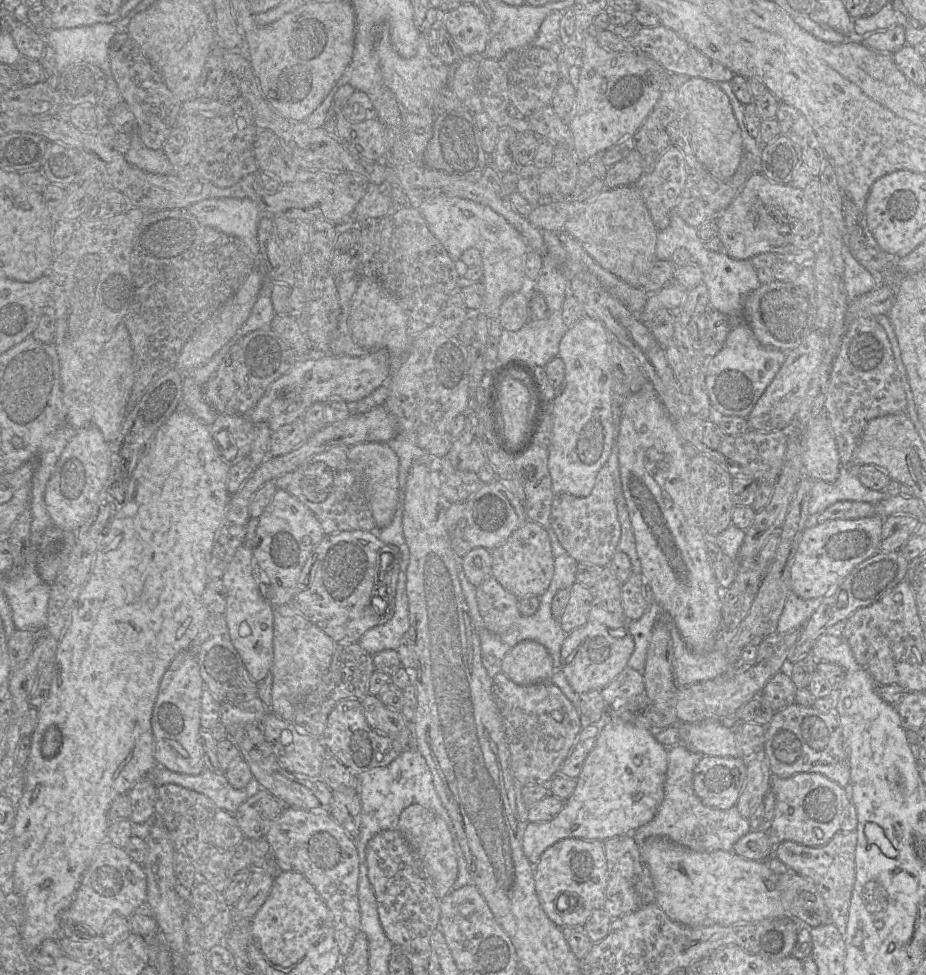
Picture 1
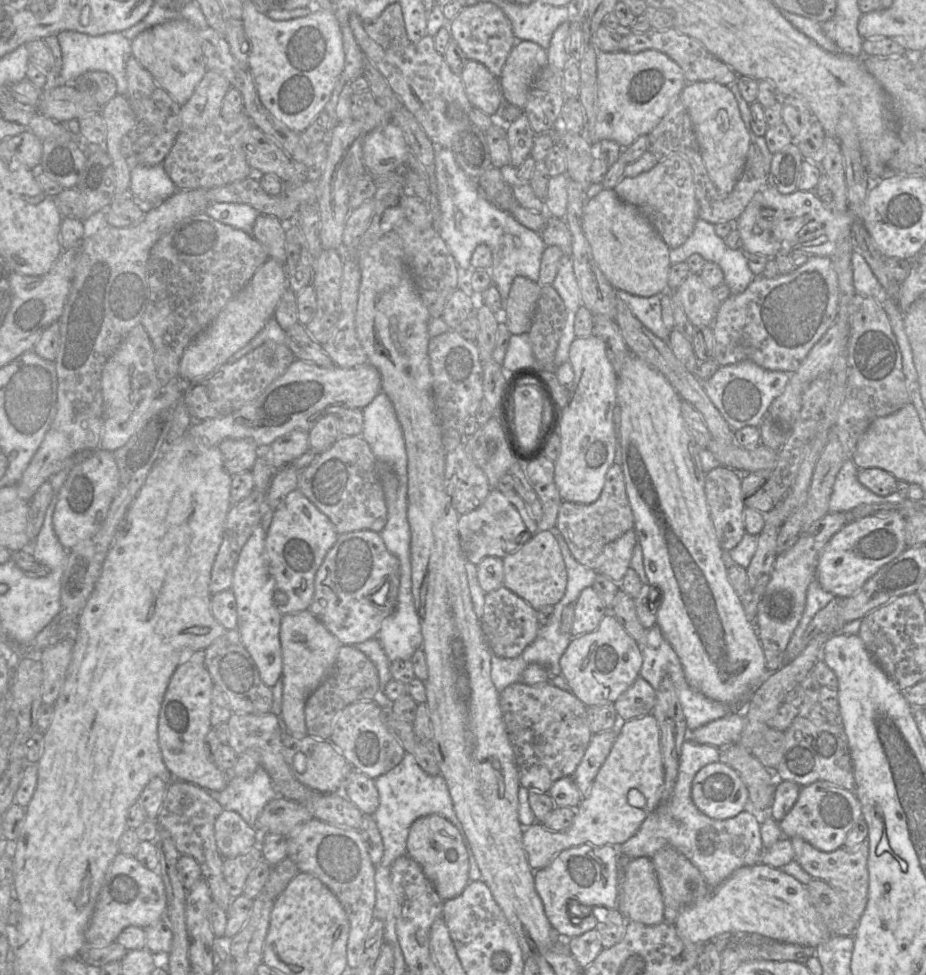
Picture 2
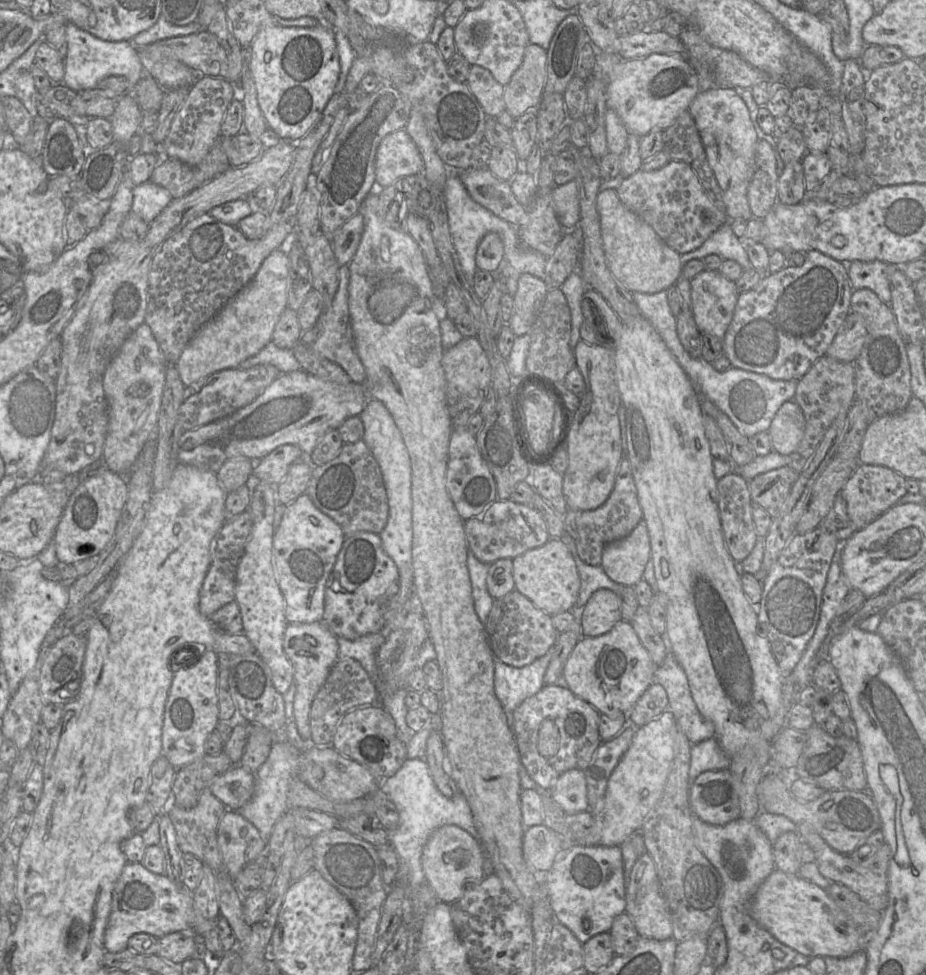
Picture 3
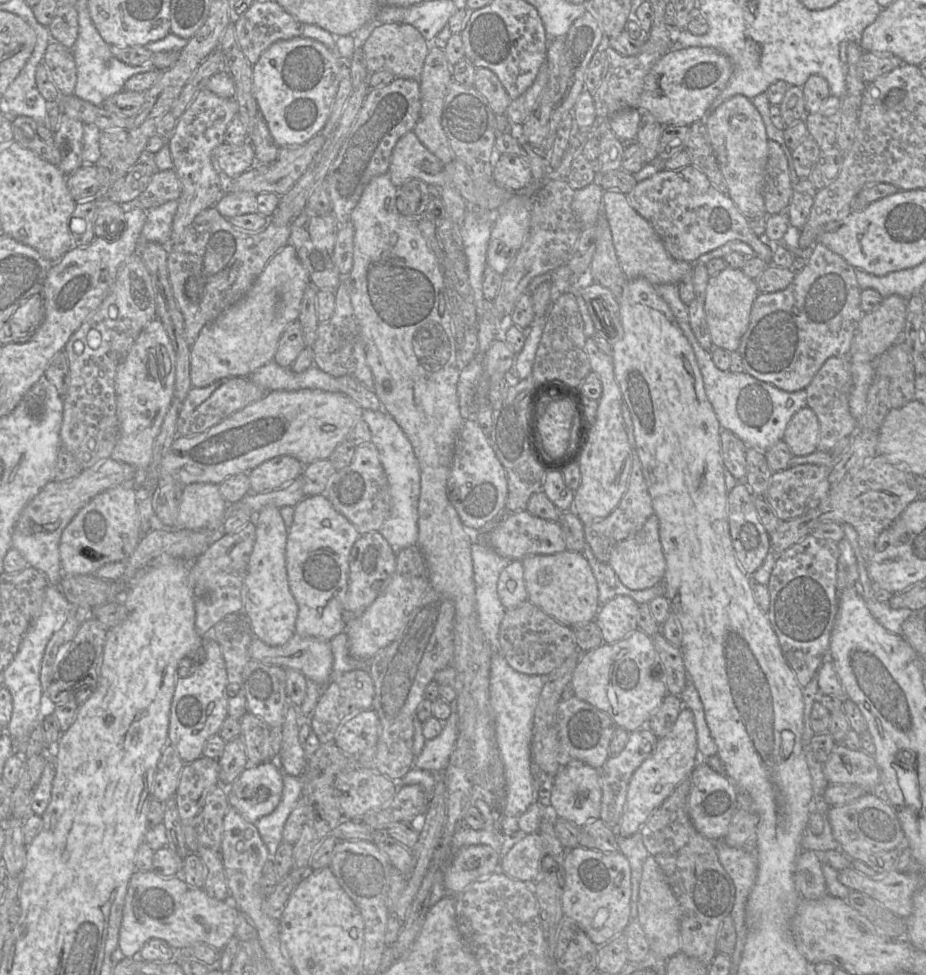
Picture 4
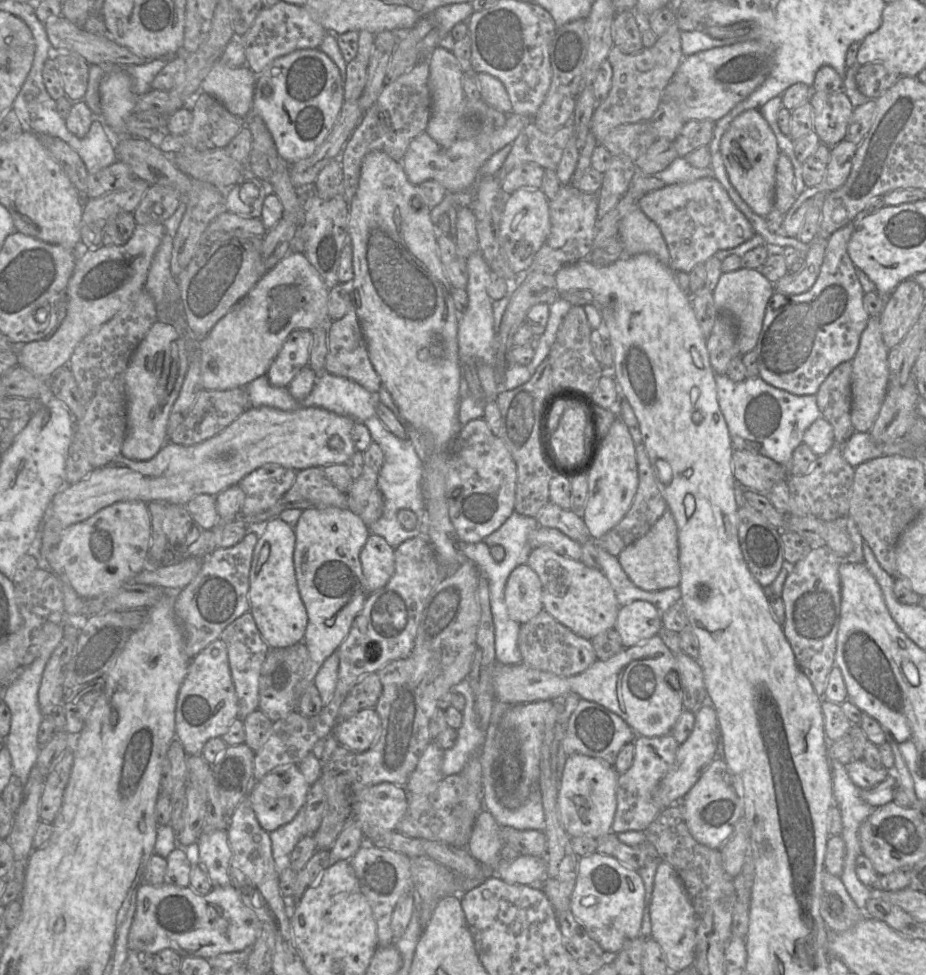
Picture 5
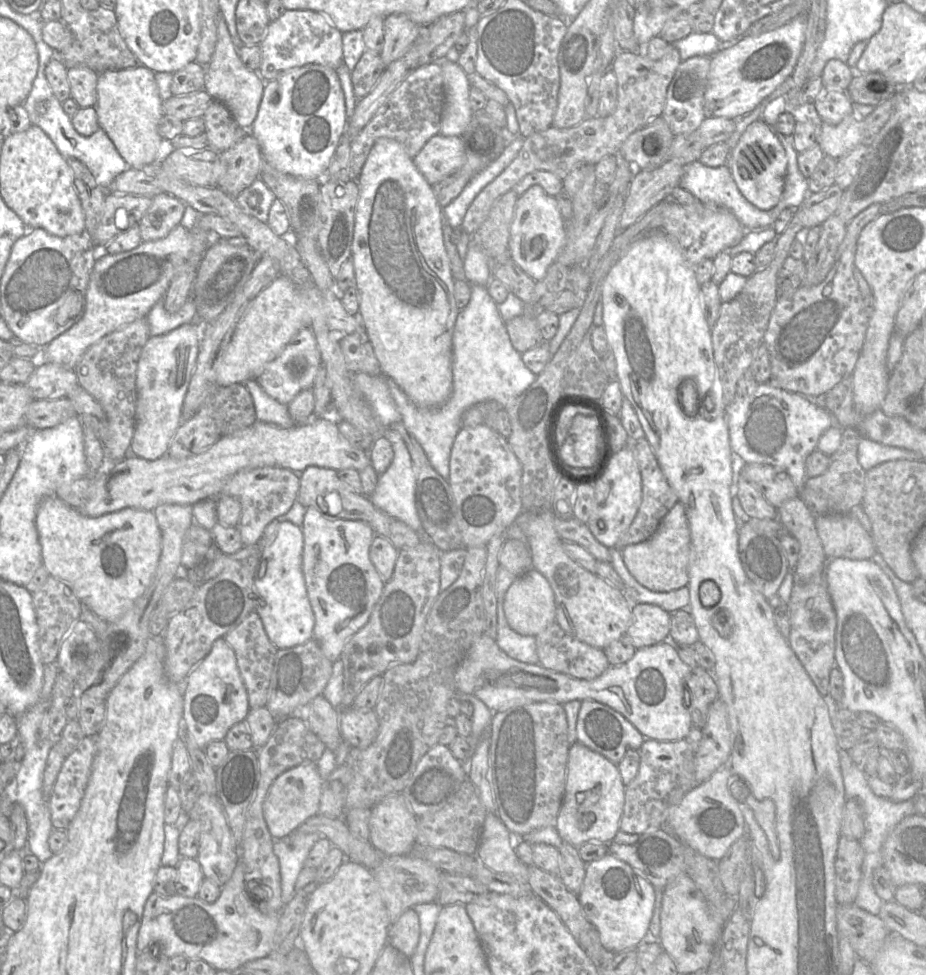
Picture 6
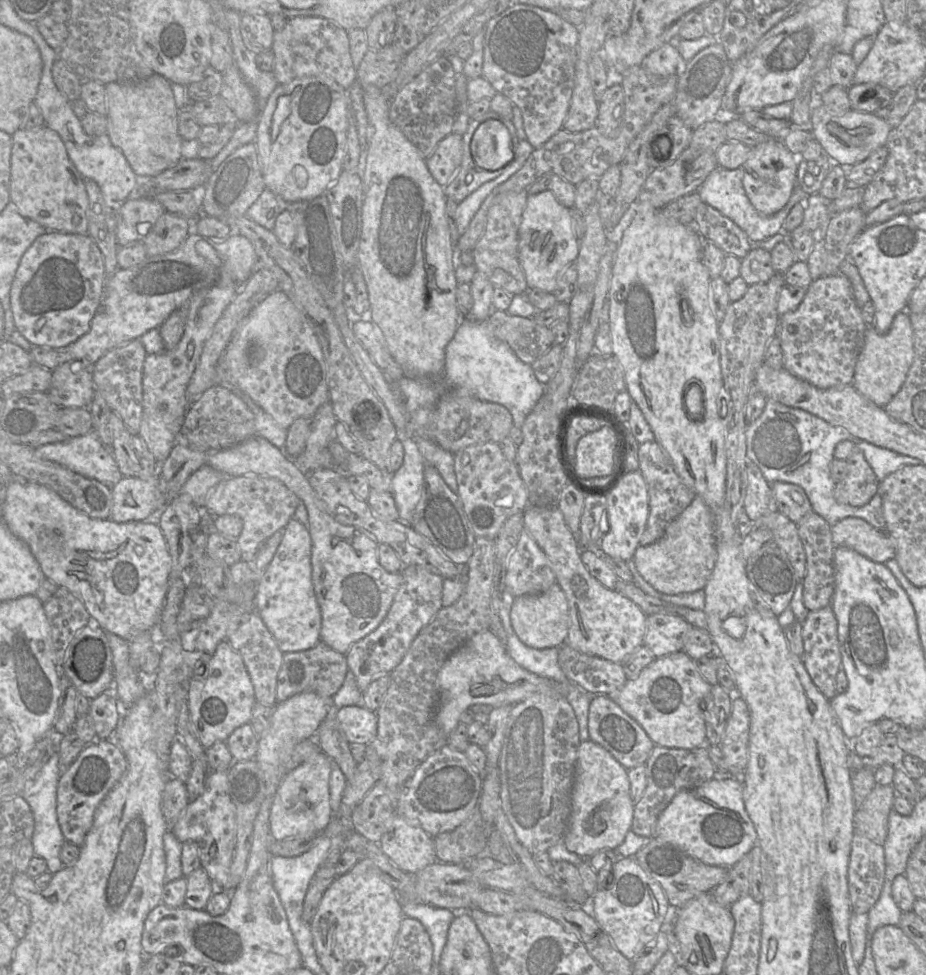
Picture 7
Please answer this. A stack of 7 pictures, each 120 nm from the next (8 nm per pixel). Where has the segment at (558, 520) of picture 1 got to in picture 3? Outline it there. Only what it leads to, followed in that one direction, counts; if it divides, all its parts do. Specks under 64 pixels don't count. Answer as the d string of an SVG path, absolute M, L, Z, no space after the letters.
M623 457L616 473L613 490L604 504L588 511L568 509L563 516L563 523L565 534L573 539L580 559L586 564L596 567L601 564L605 545L628 536L642 518L643 513L638 502L630 462L628 457Z

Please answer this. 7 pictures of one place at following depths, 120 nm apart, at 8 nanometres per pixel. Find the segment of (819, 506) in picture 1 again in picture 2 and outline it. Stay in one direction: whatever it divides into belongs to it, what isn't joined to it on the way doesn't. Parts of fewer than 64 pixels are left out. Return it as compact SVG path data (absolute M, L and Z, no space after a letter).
M848 459L838 472L829 500L829 513L849 513L860 505L900 503L908 496L895 492L888 496L879 496L864 487L857 478L859 469L852 459Z

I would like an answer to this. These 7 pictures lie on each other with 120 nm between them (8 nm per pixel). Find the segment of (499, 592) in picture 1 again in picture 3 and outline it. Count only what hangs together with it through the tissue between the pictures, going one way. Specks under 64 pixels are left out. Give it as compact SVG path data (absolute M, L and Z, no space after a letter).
M517 590L493 600L484 629L494 659L518 668L531 664L549 652L558 637L551 616L536 608Z

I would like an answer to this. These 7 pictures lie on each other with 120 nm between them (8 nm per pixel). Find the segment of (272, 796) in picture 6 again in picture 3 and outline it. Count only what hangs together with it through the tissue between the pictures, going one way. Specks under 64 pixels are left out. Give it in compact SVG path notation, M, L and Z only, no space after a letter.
M234 765L228 771L216 776L209 788L228 810L236 811L252 798L254 772L241 765Z

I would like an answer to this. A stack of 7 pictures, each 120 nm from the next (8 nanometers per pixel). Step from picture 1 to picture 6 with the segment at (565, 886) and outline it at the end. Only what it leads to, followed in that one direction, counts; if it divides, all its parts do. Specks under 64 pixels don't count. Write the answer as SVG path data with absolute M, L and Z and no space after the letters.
M608 853L586 864L578 899L587 919L596 927L602 945L614 954L634 950L645 939L652 919L653 885L626 862Z

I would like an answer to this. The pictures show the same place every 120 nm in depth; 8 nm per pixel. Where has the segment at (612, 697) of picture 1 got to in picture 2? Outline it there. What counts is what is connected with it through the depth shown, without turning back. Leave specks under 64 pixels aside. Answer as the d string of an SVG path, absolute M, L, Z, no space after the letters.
M638 677L613 705L617 714L628 721L651 714L655 702L655 689L644 678Z

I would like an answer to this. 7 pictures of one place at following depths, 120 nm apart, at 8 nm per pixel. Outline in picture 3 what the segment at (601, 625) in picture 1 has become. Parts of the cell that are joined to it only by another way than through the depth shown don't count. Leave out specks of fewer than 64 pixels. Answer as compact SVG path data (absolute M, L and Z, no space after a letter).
M619 621L604 635L581 637L563 669L568 689L600 714L628 715L654 681L656 665L627 621Z

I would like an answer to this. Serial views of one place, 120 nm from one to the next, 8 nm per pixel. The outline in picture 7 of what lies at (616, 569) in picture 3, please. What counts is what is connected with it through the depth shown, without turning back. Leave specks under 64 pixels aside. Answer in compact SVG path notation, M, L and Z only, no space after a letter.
M700 496L666 527L663 536L655 543L639 546L633 556L633 562L639 574L655 590L666 595L677 595L704 590L713 572L716 560L716 516Z

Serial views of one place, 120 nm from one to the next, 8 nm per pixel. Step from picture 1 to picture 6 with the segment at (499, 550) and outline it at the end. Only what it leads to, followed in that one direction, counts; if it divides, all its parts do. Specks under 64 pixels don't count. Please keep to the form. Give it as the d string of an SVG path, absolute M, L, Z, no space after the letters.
M522 511L514 524L526 536L533 569L548 581L555 597L555 622L567 634L579 641L604 650L625 635L631 623L632 604L623 593L596 574L590 573L570 559L563 550L563 540L557 534L552 511L532 513Z

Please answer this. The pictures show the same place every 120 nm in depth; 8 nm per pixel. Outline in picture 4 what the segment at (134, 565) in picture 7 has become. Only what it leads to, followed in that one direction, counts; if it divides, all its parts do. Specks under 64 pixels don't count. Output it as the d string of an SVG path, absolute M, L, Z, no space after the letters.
M132 482L109 488L81 508L63 530L59 545L63 572L92 575L105 564L126 561L141 539L141 518Z

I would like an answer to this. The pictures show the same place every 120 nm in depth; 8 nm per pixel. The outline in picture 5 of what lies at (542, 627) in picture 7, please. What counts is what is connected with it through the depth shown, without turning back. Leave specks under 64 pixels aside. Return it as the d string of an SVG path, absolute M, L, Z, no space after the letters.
M526 564L519 565L509 575L504 599L510 618L524 624L543 610L542 585L537 574Z

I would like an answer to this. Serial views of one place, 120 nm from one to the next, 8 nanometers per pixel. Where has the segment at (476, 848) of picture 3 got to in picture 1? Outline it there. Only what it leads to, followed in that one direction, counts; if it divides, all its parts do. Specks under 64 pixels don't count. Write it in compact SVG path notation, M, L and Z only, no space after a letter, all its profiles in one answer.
M411 804L400 814L398 829L423 862L435 893L441 900L453 890L458 875L457 855L447 823L432 810L420 804Z

